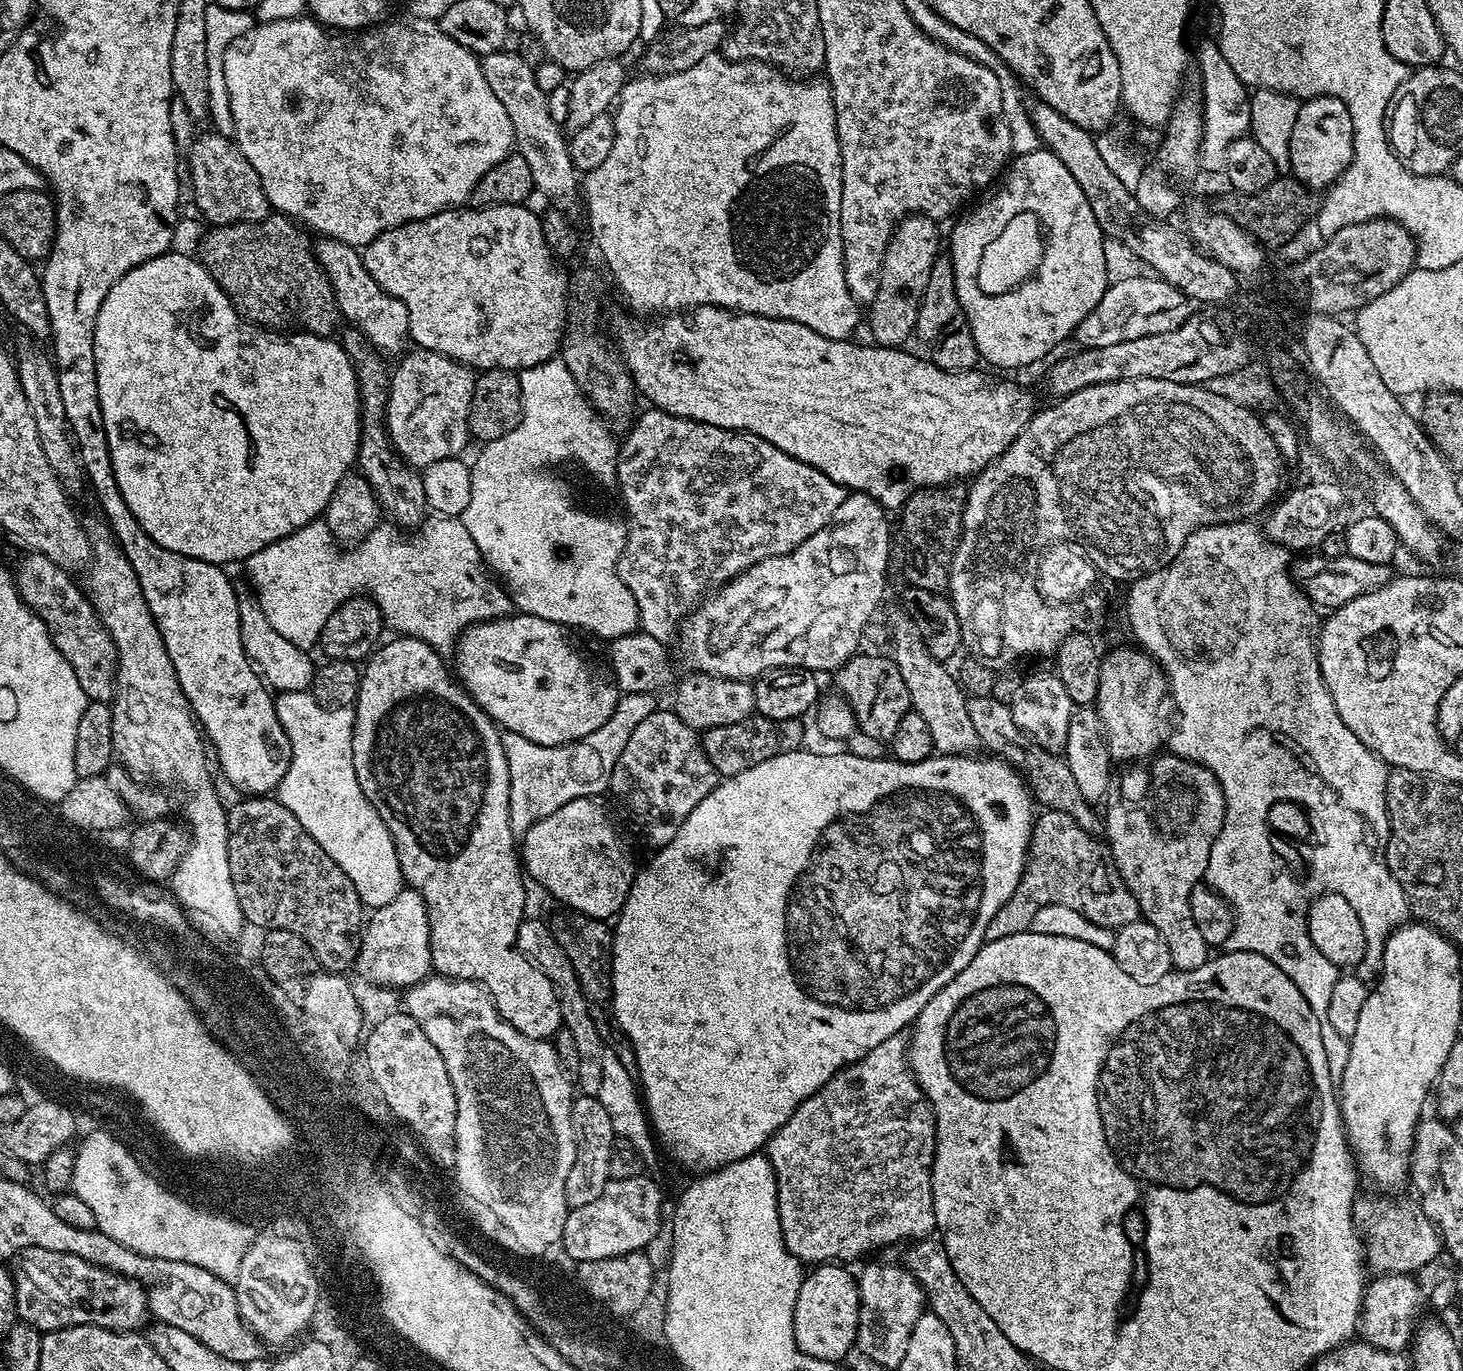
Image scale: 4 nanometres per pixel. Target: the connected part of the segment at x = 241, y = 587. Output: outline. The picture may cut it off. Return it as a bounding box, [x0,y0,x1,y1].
[235,583,314,693]

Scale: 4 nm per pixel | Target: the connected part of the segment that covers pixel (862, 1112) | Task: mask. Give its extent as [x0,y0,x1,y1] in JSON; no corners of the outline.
[766,1034,936,1266]

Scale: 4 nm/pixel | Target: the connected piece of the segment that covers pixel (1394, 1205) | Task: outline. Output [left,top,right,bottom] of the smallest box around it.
[1352,1195,1442,1276]

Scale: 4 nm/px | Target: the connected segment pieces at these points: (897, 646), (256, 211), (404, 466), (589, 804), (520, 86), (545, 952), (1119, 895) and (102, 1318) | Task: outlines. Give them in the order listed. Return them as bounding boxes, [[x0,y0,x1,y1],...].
[[891,615,981,756],[187,132,270,226],[342,330,428,530],[522,796,634,922],[480,52,578,200],[516,918,606,1097],[985,810,1141,941],[10,1248,150,1334]]

